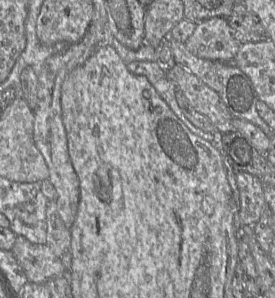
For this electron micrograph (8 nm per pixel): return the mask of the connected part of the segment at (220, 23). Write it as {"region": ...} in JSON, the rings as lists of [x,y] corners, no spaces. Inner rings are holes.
{"region":[[[213,17],[197,24],[184,44],[193,55],[217,62],[232,62],[241,46],[223,17]]]}

